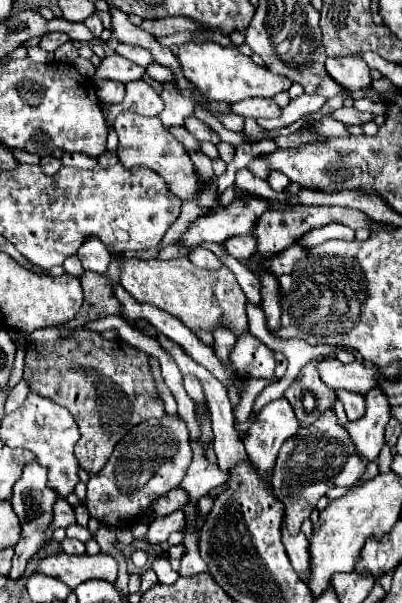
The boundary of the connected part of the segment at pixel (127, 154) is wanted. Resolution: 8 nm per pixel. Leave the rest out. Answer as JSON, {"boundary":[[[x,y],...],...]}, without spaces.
{"boundary":[[[125,116],[117,124],[113,124],[117,136],[119,136],[119,148],[117,148],[117,158],[119,162],[129,168],[129,166],[145,166],[151,168],[153,172],[161,174],[165,178],[167,188],[179,196],[183,202],[195,200],[201,212],[211,212],[213,208],[219,206],[219,192],[217,192],[217,178],[211,182],[201,182],[189,152],[183,148],[179,140],[175,140],[167,128],[161,124],[159,118],[145,118],[145,116]]]}

